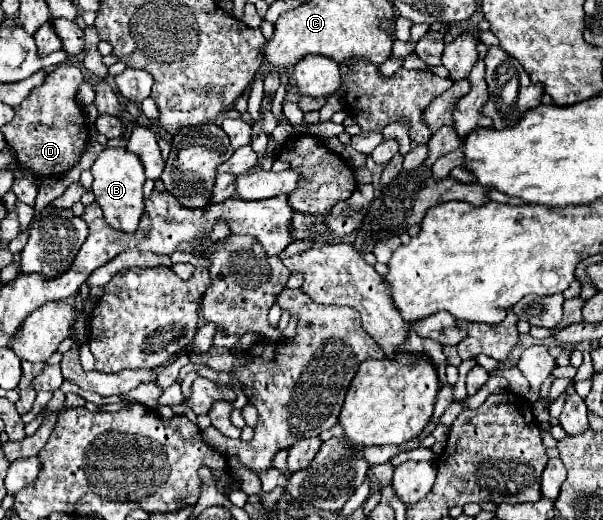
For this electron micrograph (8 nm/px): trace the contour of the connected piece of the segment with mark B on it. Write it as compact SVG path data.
M110 147L100 153L100 157L94 161L90 171L94 175L92 193L96 195L96 203L104 211L106 223L116 231L134 233L142 219L142 213L144 213L142 185L144 185L146 177L144 177L144 165L140 163L140 159L136 159L136 155L128 153L122 147Z

